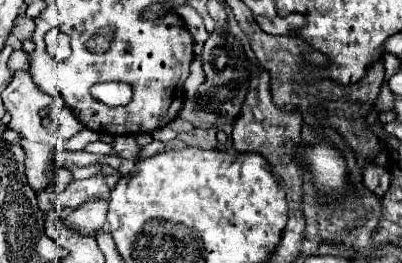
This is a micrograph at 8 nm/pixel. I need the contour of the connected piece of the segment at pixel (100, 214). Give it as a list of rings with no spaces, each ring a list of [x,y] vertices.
[[[94,198],[90,202],[84,202],[72,216],[70,224],[78,230],[96,234],[98,230],[106,228],[106,212],[108,212],[108,200],[106,198]]]

